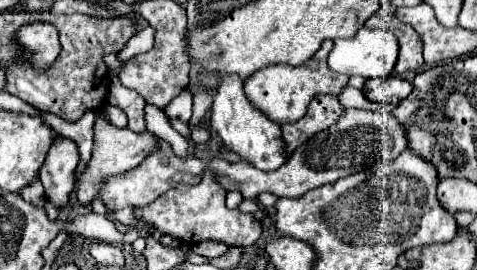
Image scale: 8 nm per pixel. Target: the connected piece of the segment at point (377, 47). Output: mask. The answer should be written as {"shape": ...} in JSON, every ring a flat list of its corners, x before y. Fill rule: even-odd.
{"shape":[[361,27,353,39,335,39,335,45,333,45,333,51,329,53,327,65,331,71,343,73,347,77,351,77,351,75,361,75,365,79,389,77,393,73,397,53,399,53,399,43,391,31]]}

